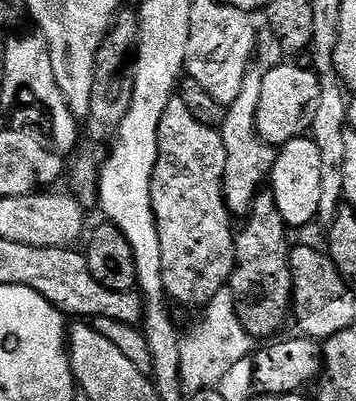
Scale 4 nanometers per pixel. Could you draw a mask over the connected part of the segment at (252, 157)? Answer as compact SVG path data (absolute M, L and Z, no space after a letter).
M251 69L243 81L243 89L239 89L239 97L235 97L235 101L228 104L225 119L219 128L223 145L227 149L225 180L221 183L221 191L225 194L225 206L234 216L238 215L237 217L248 215L255 197L272 176L273 166L277 160L278 148L265 143L257 132L257 110L261 90L263 74L260 70Z

